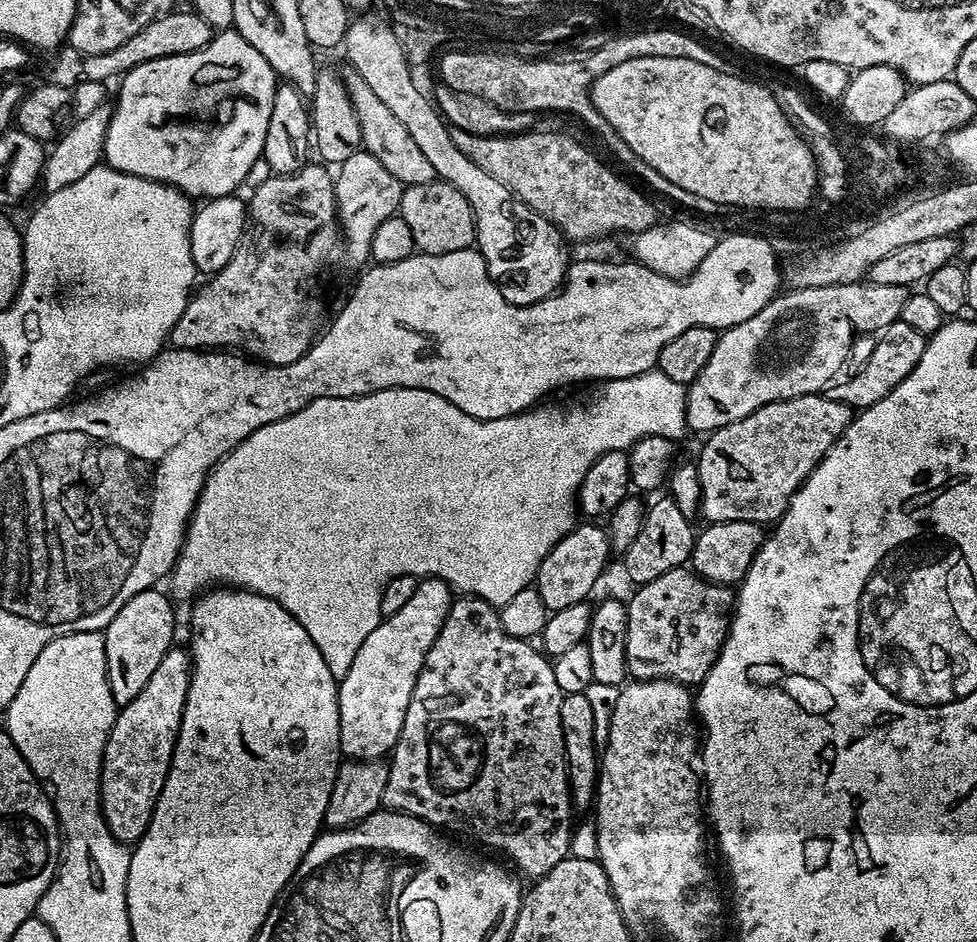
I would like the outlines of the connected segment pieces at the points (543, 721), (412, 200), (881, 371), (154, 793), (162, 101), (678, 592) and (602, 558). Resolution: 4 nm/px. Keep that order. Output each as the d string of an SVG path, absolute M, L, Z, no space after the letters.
M461 595L453 599L450 614L446 614L446 622L442 622L442 630L438 630L438 638L434 638L434 646L430 646L426 654L424 668L418 674L418 682L414 686L414 694L410 694L410 706L406 706L406 722L402 722L402 734L390 753L384 804L391 811L416 816L437 830L447 830L449 833L461 832L464 836L473 836L478 843L485 844L486 847L493 848L504 856L509 856L516 863L515 871L521 877L539 878L554 870L558 862L569 857L574 829L574 819L572 820L574 805L568 786L568 767L562 738L560 713L562 693L558 690L558 681L554 678L552 660L543 651L535 647L532 649L532 646L529 641L514 638L506 634L506 630L502 630L499 611L491 604L479 600L476 596Z
M439 178L428 184L409 184L400 199L398 213L414 234L416 252L451 254L454 250L471 248L476 242L476 219L470 202L454 186Z
M896 320L879 333L878 339L880 341L873 346L864 369L857 376L852 376L841 384L833 383L827 389L826 394L831 400L841 400L853 410L869 408L874 406L874 402L886 398L886 394L890 394L890 390L894 390L894 386L898 386L898 382L902 382L902 378L906 378L906 374L910 374L914 366L918 366L918 358L922 358L926 338L921 332L914 330L914 326L906 326L906 322Z
M174 646L164 655L162 662L158 662L158 667L154 669L154 674L150 674L150 682L146 682L146 686L142 686L141 692L138 693L138 698L134 698L130 703L123 705L116 713L116 721L110 730L110 738L106 738L106 746L102 754L102 770L100 771L100 813L104 816L106 826L110 830L110 834L114 834L114 838L118 838L121 844L129 846L135 845L137 840L142 838L142 834L146 830L146 826L150 826L150 818L154 806L158 802L158 794L162 790L162 786L166 782L166 774L170 770L170 762L174 754L174 746L178 738L178 730L180 729L180 719L182 718L182 710L186 704L186 690L188 683L192 677L192 669L190 667L190 656L187 651L184 652L180 646Z
M220 30L213 35L204 48L194 50L192 53L178 54L177 56L154 58L152 61L142 62L134 66L119 81L120 93L116 96L116 104L111 105L112 117L106 130L106 142L104 143L103 163L107 167L134 174L138 178L156 180L159 184L166 184L170 188L176 188L189 198L211 198L213 196L230 196L237 191L236 187L252 172L252 167L261 163L264 155L264 139L266 138L266 126L270 126L270 114L274 110L274 94L278 87L276 71L238 34L235 30Z
M685 566L675 568L666 574L662 574L658 578L654 578L650 582L639 585L635 589L636 593L632 597L627 597L628 605L628 621L626 622L626 662L628 663L628 675L632 680L654 680L657 678L667 678L677 680L680 684L689 686L698 686L704 681L705 674L710 670L710 666L714 666L714 662L718 658L720 648L724 644L724 640L728 637L728 626L732 623L732 613L734 611L734 592L731 587L714 584L702 577L696 575L691 567Z
M580 522L557 542L550 554L538 566L534 587L538 590L538 598L548 608L549 613L566 610L566 606L585 603L588 595L596 588L604 567L610 557L610 541L608 533L596 522Z

